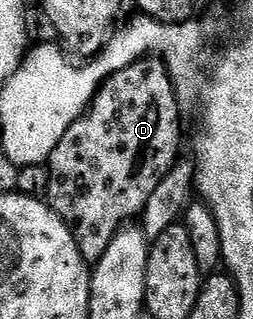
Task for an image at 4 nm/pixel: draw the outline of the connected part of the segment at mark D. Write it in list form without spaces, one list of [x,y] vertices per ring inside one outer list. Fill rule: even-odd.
[[[154,56],[136,58],[133,64],[121,68],[121,72],[107,75],[86,112],[53,148],[46,163],[51,179],[45,201],[71,230],[81,256],[89,264],[99,262],[101,256],[105,256],[105,248],[109,248],[120,230],[130,223],[127,222],[130,218],[138,219],[142,215],[157,184],[161,184],[175,163],[180,161],[179,145],[183,142],[183,130],[179,127],[179,109],[181,103],[175,95],[175,84],[167,65]]]

